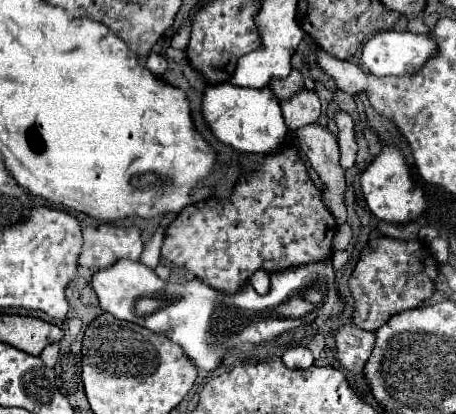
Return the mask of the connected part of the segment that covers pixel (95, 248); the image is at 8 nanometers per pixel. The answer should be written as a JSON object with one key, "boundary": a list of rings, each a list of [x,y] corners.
{"boundary":[[[103,223],[99,227],[83,229],[83,251],[79,255],[79,267],[105,269],[117,259],[137,261],[143,251],[143,239],[139,227],[117,227]]]}

